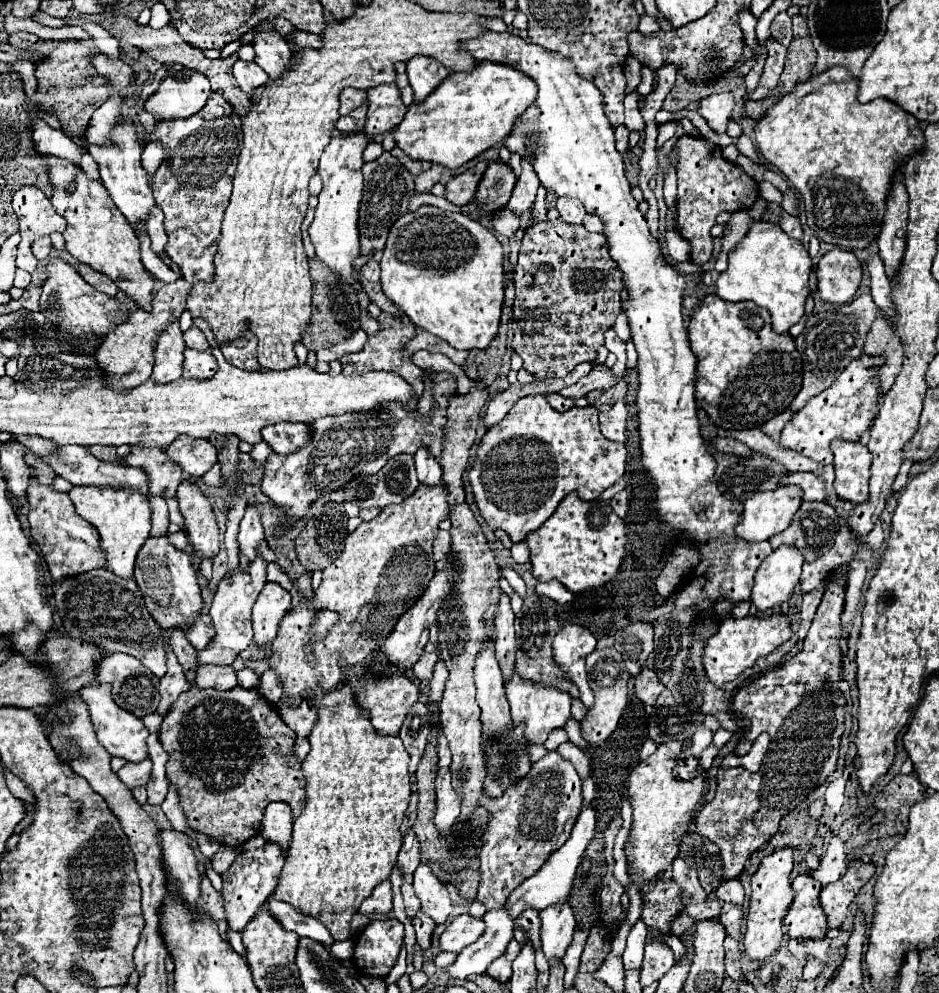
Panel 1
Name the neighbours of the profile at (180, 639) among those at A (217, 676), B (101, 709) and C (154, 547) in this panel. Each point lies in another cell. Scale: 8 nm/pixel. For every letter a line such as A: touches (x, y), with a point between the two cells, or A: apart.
A: touches (194, 674)
B: apart
C: touches (176, 626)

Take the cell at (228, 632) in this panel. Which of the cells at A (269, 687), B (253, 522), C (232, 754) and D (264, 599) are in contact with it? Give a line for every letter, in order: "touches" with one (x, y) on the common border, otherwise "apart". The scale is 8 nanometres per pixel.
A: apart
B: touches (261, 558)
C: apart
D: touches (251, 611)

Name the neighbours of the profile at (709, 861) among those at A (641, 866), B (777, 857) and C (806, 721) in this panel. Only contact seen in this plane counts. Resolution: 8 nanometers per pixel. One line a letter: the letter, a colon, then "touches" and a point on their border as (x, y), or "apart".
A: touches (679, 843)
B: apart
C: touches (718, 850)

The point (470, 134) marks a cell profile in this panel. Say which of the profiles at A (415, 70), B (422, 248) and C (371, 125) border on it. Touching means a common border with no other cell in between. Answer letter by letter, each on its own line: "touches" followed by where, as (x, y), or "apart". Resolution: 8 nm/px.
A: touches (433, 91)
B: apart
C: touches (402, 118)

